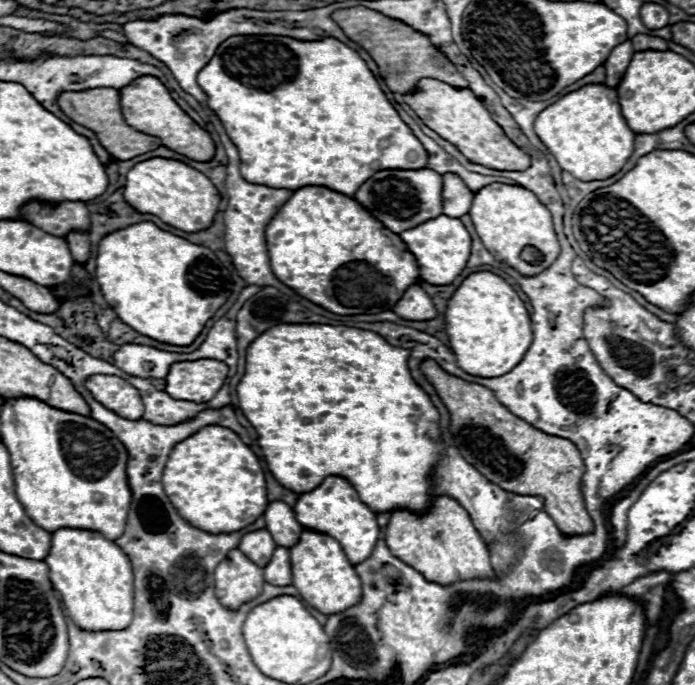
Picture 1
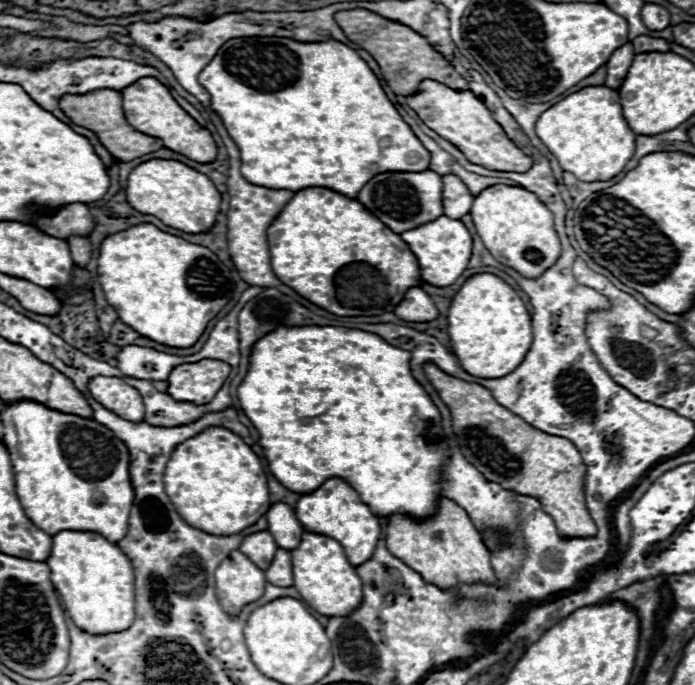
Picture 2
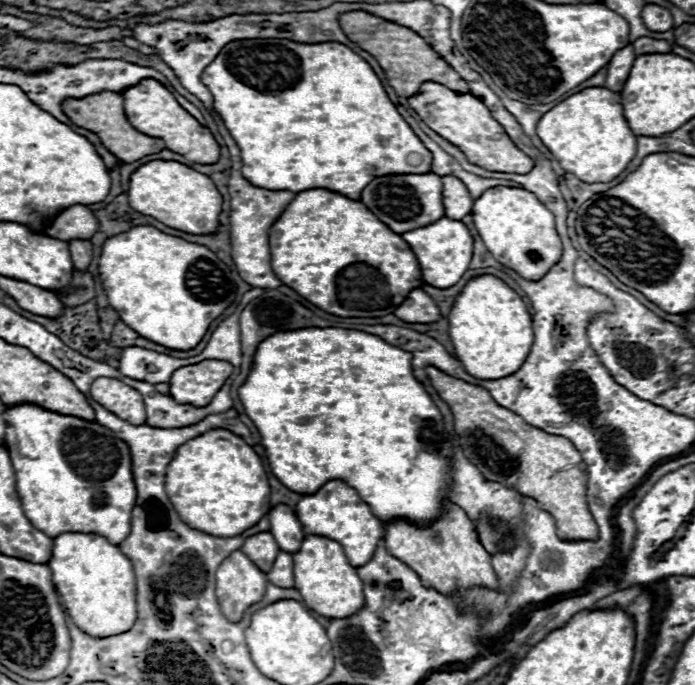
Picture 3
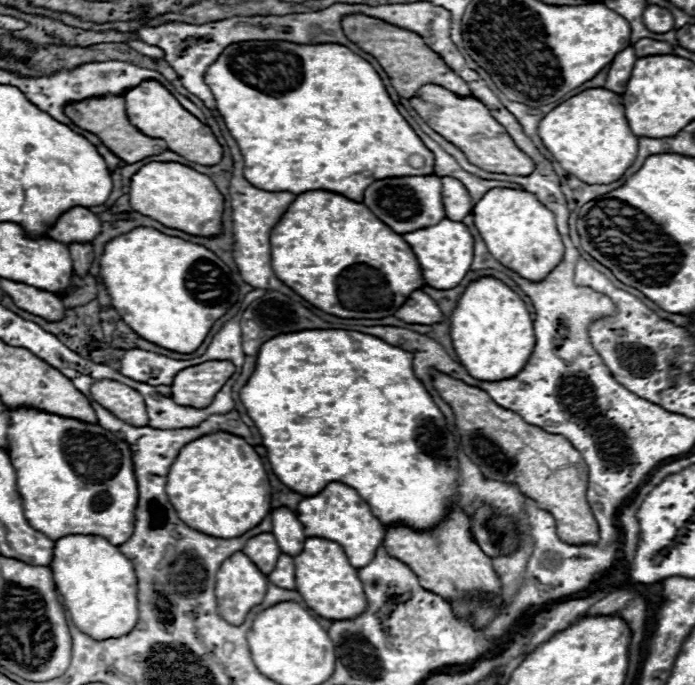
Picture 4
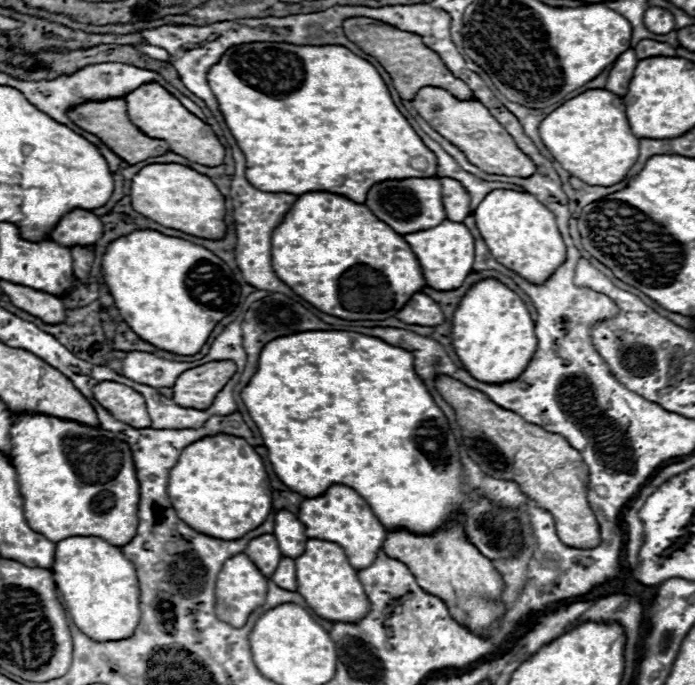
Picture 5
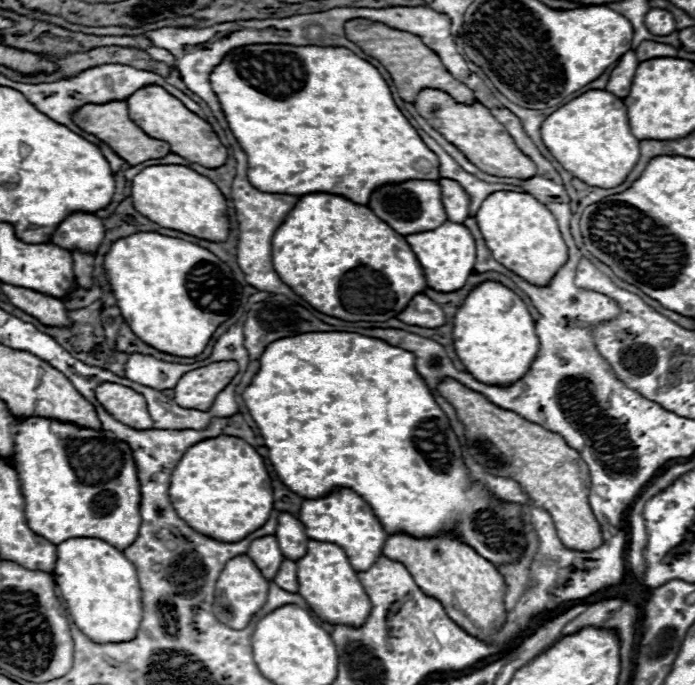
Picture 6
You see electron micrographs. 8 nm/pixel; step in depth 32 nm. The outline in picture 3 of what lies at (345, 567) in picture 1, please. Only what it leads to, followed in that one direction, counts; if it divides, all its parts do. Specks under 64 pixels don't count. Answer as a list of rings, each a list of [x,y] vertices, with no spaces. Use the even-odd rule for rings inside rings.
[[[304,536],[300,552],[292,554],[294,560],[294,588],[302,594],[308,608],[326,618],[348,618],[362,610],[364,592],[356,568],[350,566],[342,546],[324,536]]]

